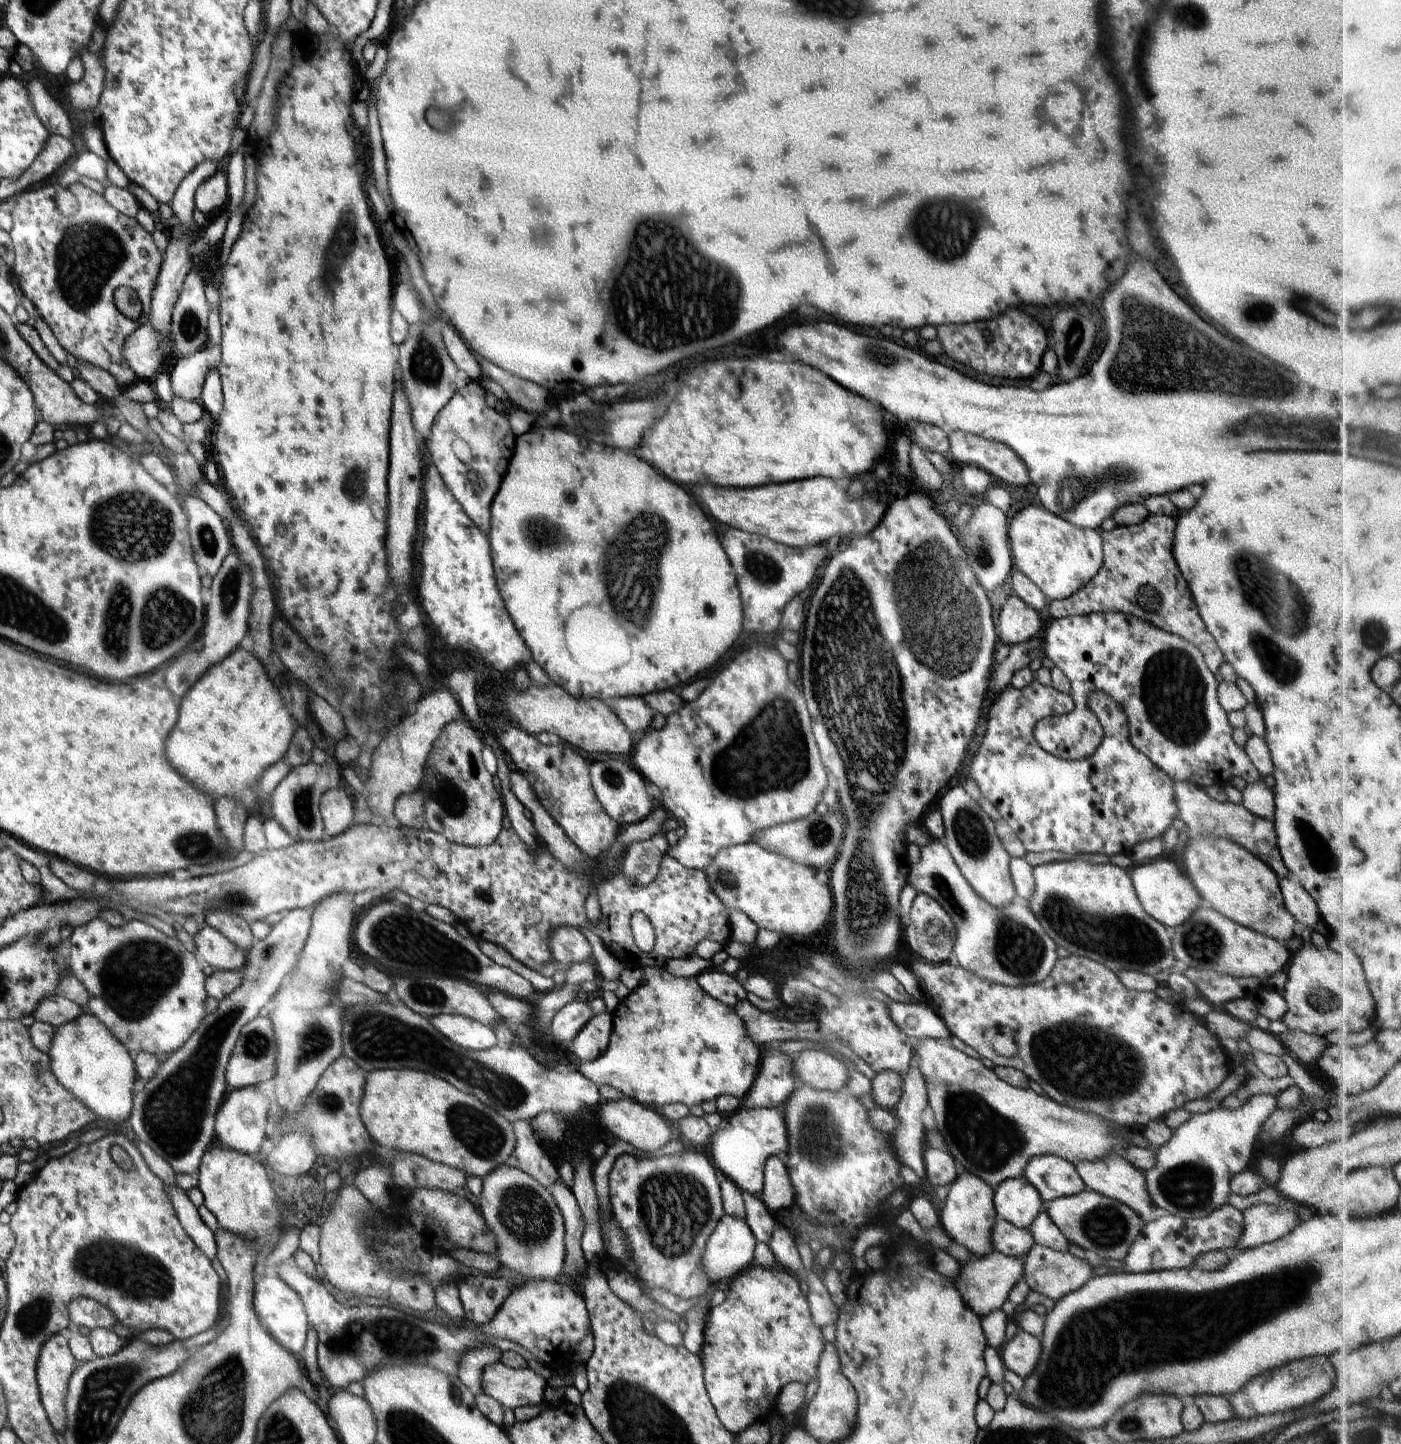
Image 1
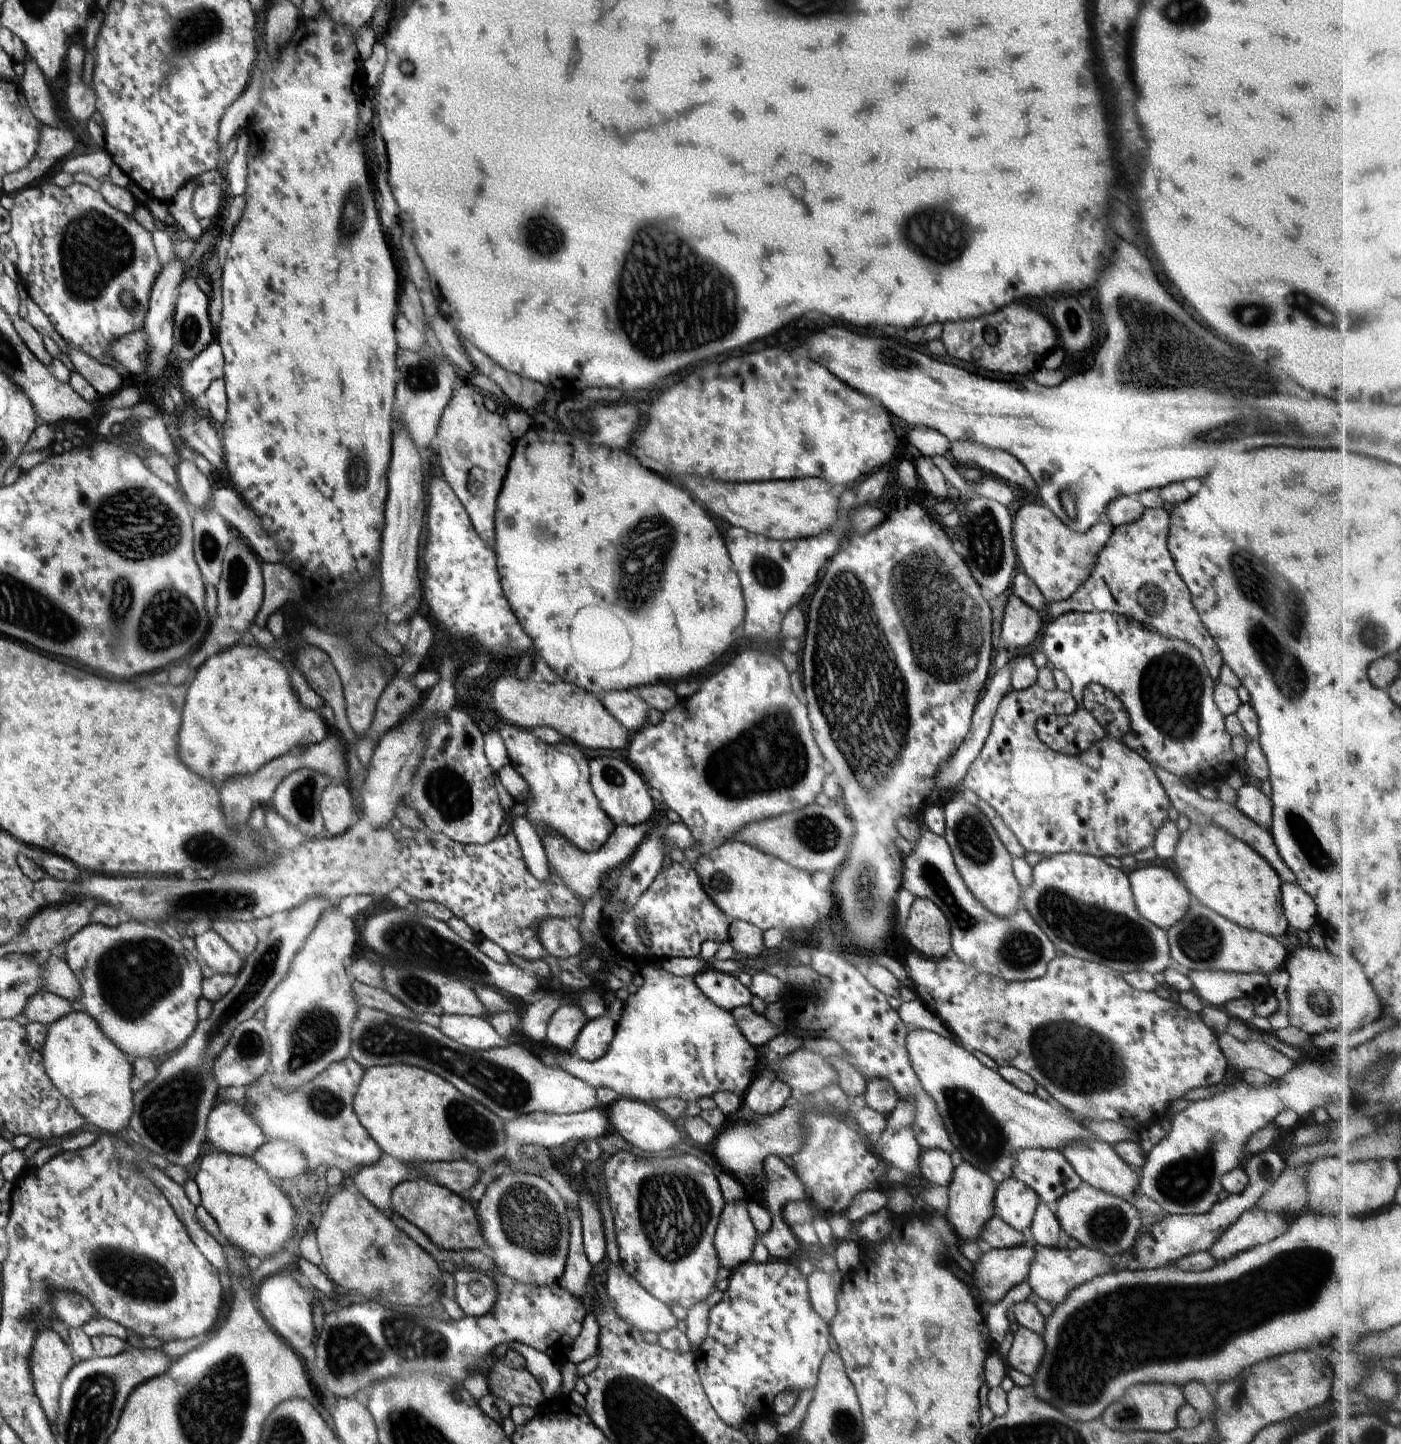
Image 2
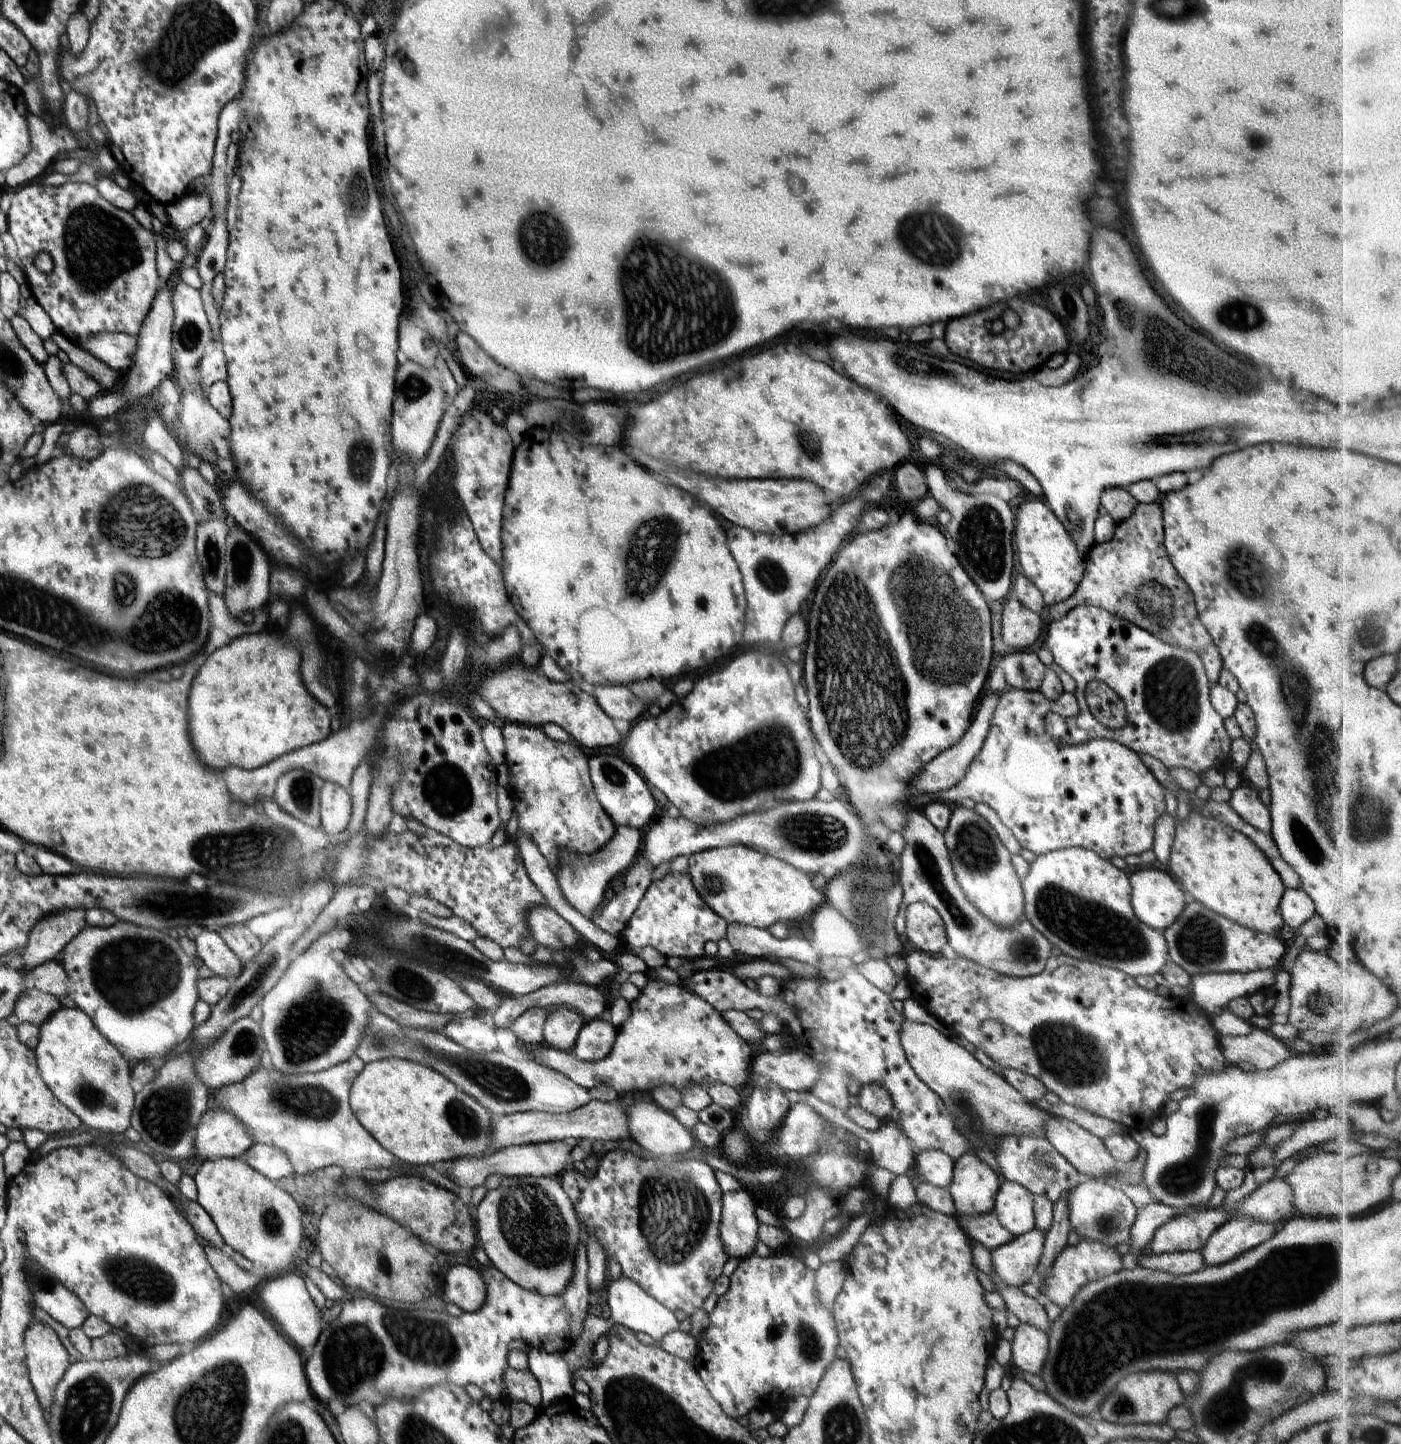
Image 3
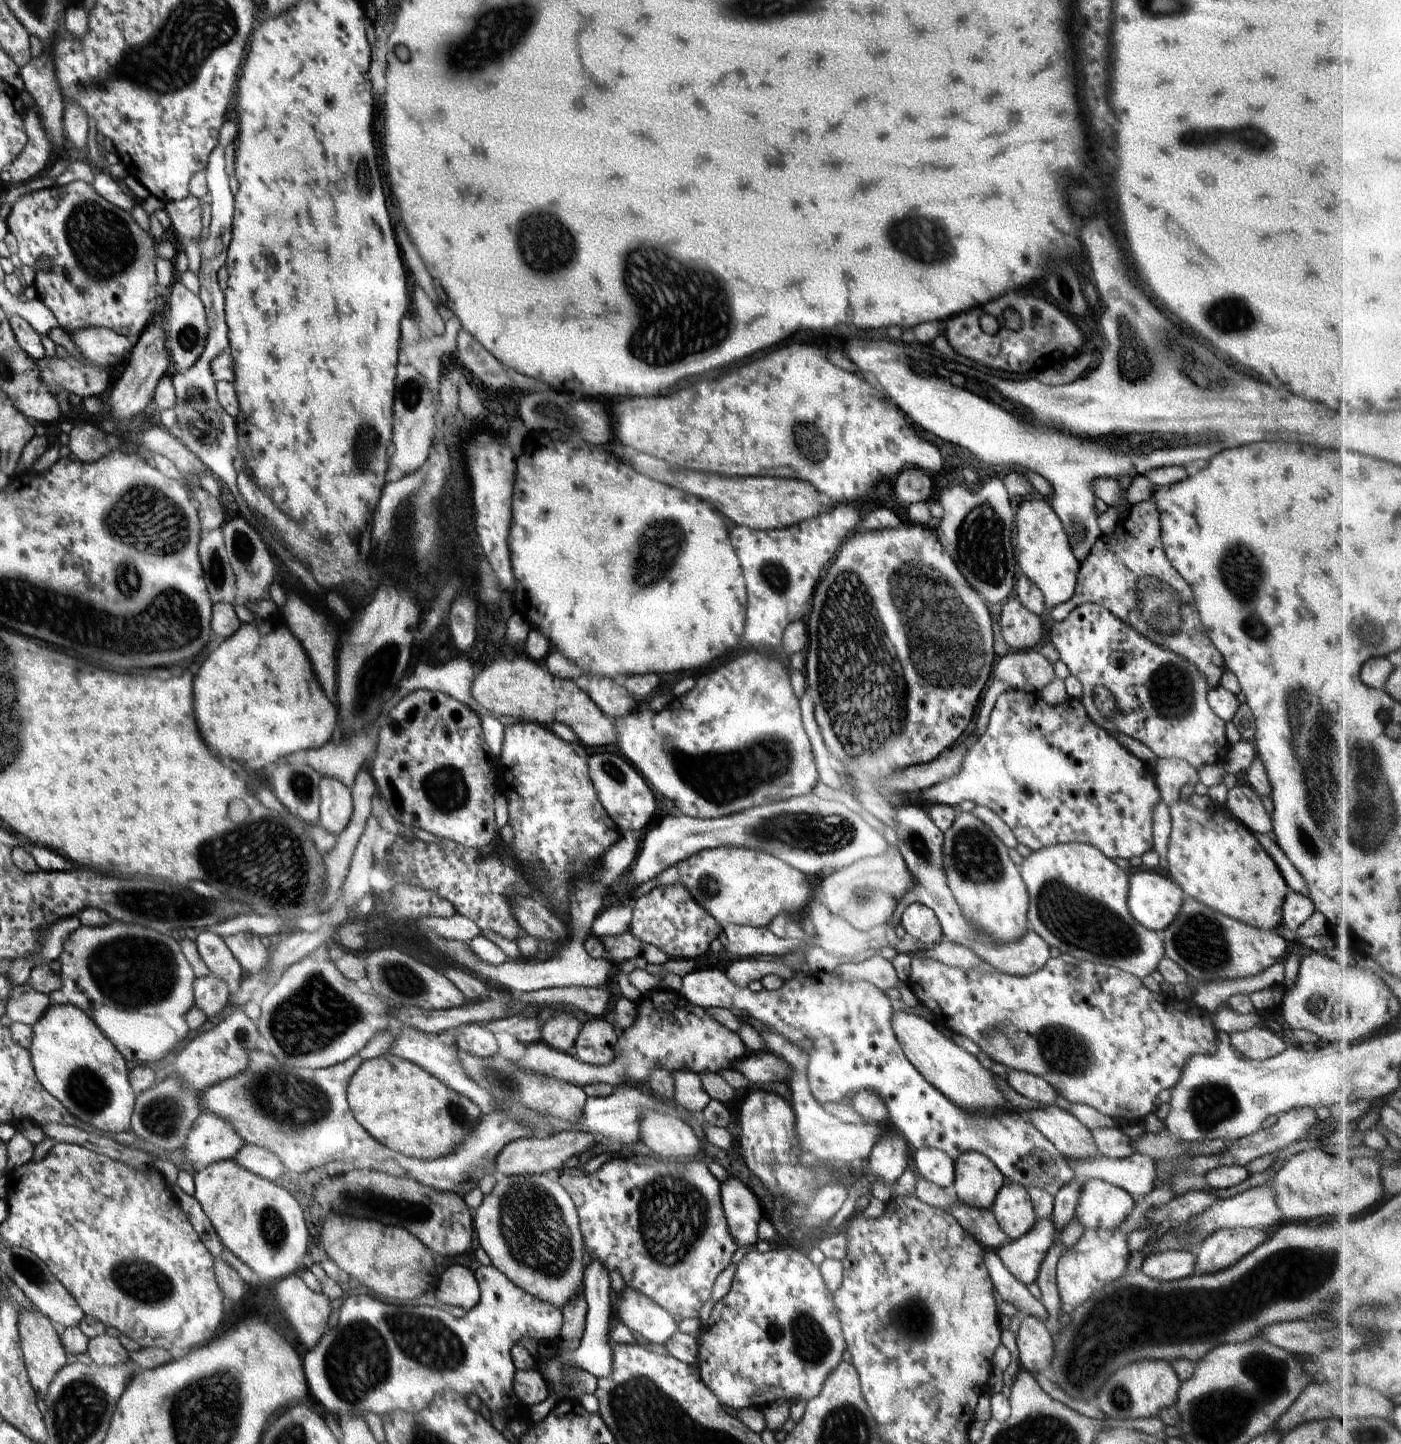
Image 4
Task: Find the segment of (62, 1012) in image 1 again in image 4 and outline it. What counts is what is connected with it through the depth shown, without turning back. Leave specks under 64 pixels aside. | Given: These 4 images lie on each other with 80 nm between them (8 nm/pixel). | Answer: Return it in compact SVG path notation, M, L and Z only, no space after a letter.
M14 985L6 1003L6 1015L14 1023L32 1026L52 1006L46 993L34 990L30 985Z

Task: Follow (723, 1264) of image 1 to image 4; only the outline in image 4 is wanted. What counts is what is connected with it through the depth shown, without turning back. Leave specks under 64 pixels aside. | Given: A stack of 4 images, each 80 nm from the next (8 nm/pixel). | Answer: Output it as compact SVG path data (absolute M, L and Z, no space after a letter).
M733 1175L720 1184L727 1229L736 1248L755 1248L759 1241L757 1226L765 1216L756 1195Z

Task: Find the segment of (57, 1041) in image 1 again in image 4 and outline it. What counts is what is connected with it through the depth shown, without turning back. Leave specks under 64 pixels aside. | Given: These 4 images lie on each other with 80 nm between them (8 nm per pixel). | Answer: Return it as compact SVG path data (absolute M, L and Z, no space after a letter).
M52 1005L32 1026L33 1037L29 1053L33 1069L41 1085L59 1100L78 1120L104 1132L131 1130L131 1116L135 1107L135 1090L129 1081L126 1059L104 1036L96 1023L74 1005Z

